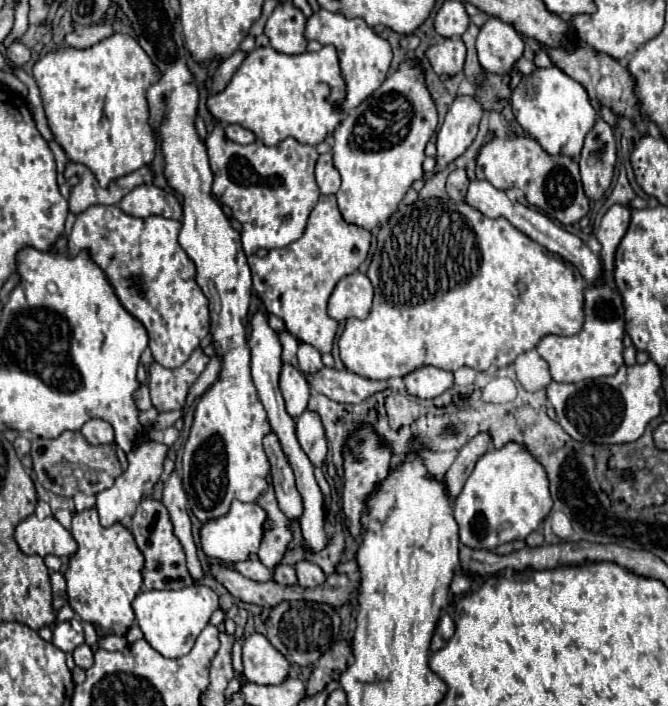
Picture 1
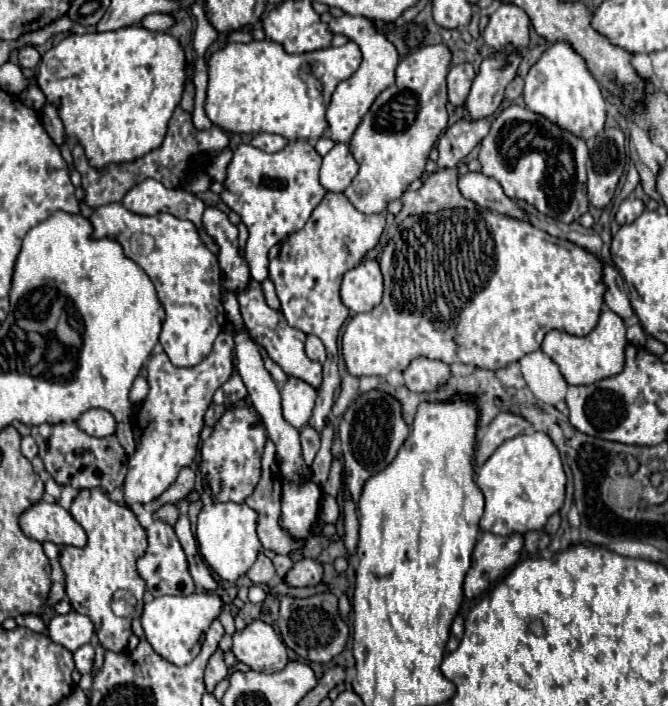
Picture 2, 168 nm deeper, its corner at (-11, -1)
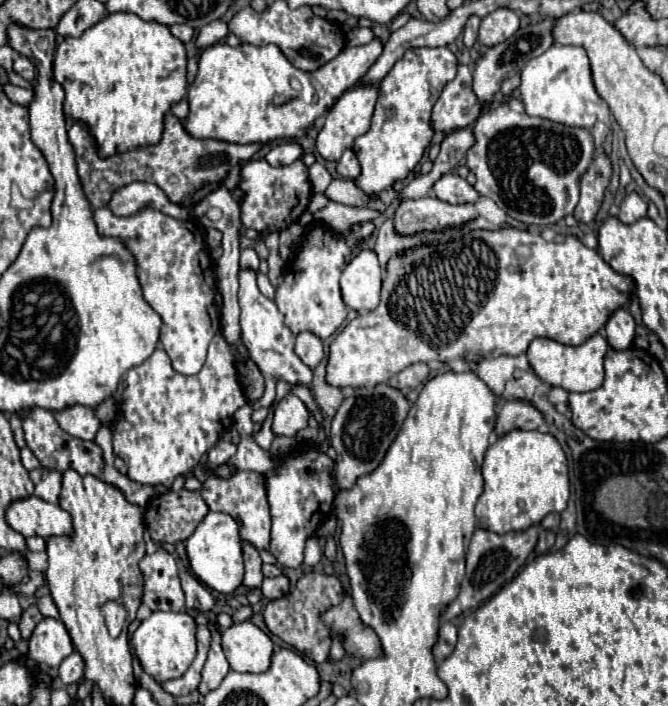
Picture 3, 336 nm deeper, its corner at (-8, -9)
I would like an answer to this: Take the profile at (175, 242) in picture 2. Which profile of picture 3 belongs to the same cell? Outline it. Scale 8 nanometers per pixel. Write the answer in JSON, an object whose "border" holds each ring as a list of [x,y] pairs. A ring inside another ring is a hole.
{"border":[[[109,208],[93,210],[93,220],[101,236],[119,238],[137,262],[137,278],[145,300],[161,316],[161,348],[171,358],[179,374],[199,374],[207,358],[209,340],[221,330],[215,306],[215,272],[203,240],[203,226],[191,220],[175,220],[157,210],[141,210],[135,216],[119,218]]]}

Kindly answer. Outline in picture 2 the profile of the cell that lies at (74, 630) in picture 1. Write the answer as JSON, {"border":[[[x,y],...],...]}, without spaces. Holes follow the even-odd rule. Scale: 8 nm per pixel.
{"border":[[[74,610],[64,614],[64,616],[56,614],[48,622],[48,638],[70,652],[88,644],[92,634],[94,634],[92,622]]]}

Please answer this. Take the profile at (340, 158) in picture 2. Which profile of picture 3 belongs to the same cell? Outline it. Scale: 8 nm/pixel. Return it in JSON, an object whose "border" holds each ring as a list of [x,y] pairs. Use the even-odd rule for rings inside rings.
{"border":[[[345,150],[343,152],[343,156],[341,156],[341,160],[337,162],[337,174],[339,176],[343,176],[343,178],[349,178],[349,180],[355,180],[357,176],[359,176],[359,172],[361,172],[361,168],[359,168],[359,160],[357,160],[357,156],[353,154],[353,150]]]}

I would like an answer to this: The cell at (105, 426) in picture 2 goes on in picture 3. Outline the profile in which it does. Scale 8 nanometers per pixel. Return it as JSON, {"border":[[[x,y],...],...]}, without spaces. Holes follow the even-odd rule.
{"border":[[[71,406],[63,412],[57,412],[55,418],[67,434],[81,440],[95,440],[95,434],[101,428],[101,420],[97,418],[95,410],[87,406]]]}

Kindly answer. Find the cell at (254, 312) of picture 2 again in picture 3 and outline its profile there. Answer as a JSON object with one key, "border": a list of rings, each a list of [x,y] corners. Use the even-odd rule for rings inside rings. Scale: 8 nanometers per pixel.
{"border":[[[241,270],[239,272],[239,306],[241,306],[241,332],[243,332],[243,344],[247,348],[249,358],[259,366],[261,374],[265,376],[265,398],[253,402],[251,406],[259,408],[263,404],[269,406],[269,400],[273,400],[273,390],[279,380],[289,384],[303,384],[309,386],[313,380],[313,372],[309,366],[305,366],[299,356],[295,354],[295,334],[283,324],[283,314],[277,310],[275,302],[265,298],[255,282],[255,270]]]}

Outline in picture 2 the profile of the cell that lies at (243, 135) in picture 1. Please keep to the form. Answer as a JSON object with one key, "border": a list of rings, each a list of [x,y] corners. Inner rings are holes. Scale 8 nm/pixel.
{"border":[[[258,134],[252,140],[252,146],[260,148],[264,152],[280,152],[286,144],[288,144],[288,140],[278,134]]]}

